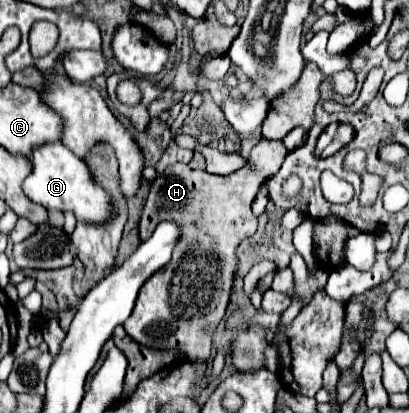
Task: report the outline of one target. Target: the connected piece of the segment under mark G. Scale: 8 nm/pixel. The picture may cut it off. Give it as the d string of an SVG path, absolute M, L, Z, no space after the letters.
M47 142L35 146L31 152L31 164L33 172L25 178L23 190L33 202L61 212L71 210L81 222L105 222L111 216L111 196L93 182L85 162L77 154L71 154L65 144Z

